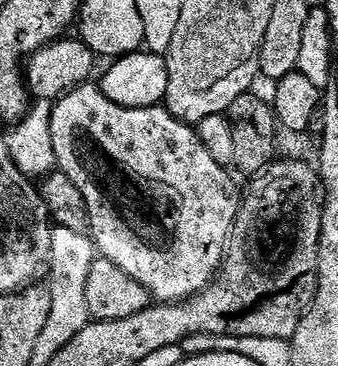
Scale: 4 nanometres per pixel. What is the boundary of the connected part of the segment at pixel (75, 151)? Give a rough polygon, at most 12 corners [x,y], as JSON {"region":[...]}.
{"region":[[88,81],[51,108],[102,258],[178,303],[241,187],[198,130]]}

